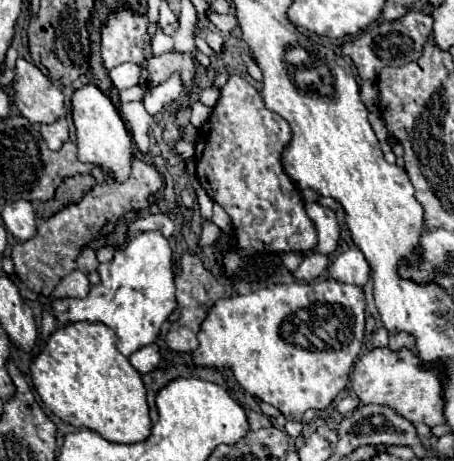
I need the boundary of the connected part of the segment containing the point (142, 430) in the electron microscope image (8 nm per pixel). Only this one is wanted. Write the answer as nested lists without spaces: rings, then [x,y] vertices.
[[[102,322],[64,324],[52,332],[44,350],[38,356],[34,356],[30,364],[30,378],[38,396],[42,398],[42,404],[48,410],[52,410],[60,420],[76,428],[84,426],[94,432],[100,432],[100,436],[104,436],[106,440],[132,444],[148,436],[148,428],[152,428],[152,422],[150,422],[150,410],[146,404],[146,390],[144,390],[142,378],[134,370],[134,366],[128,362],[128,358],[118,352],[116,342],[118,338],[114,330]]]

